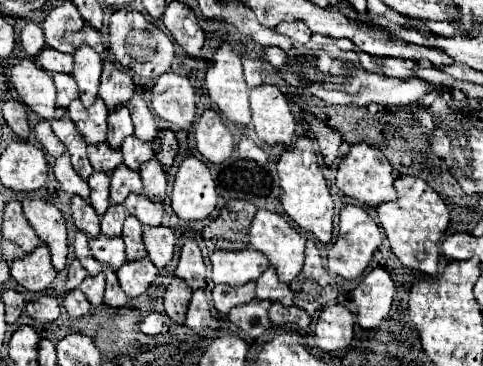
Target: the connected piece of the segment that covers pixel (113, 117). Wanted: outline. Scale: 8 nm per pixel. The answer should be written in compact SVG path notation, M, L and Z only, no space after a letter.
M120 106L108 114L108 140L106 140L106 144L110 144L110 148L120 148L122 140L126 136L132 136L132 132L134 132L134 126L132 126L130 112L126 106Z

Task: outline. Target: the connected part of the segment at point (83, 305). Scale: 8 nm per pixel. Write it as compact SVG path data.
M72 290L62 298L62 306L66 308L70 318L80 318L84 314L90 312L90 302L86 300L86 296L80 290Z

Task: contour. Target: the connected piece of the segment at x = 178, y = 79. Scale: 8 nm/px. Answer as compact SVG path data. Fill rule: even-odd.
M166 72L162 74L152 88L152 110L162 118L174 124L178 130L190 130L196 118L196 92L188 78Z

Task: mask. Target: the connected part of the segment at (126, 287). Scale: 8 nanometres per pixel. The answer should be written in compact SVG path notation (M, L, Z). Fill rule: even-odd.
M148 258L122 264L122 268L116 272L116 276L128 298L136 298L136 296L144 294L148 290L148 286L154 284L154 280L156 280L154 268L156 266Z

